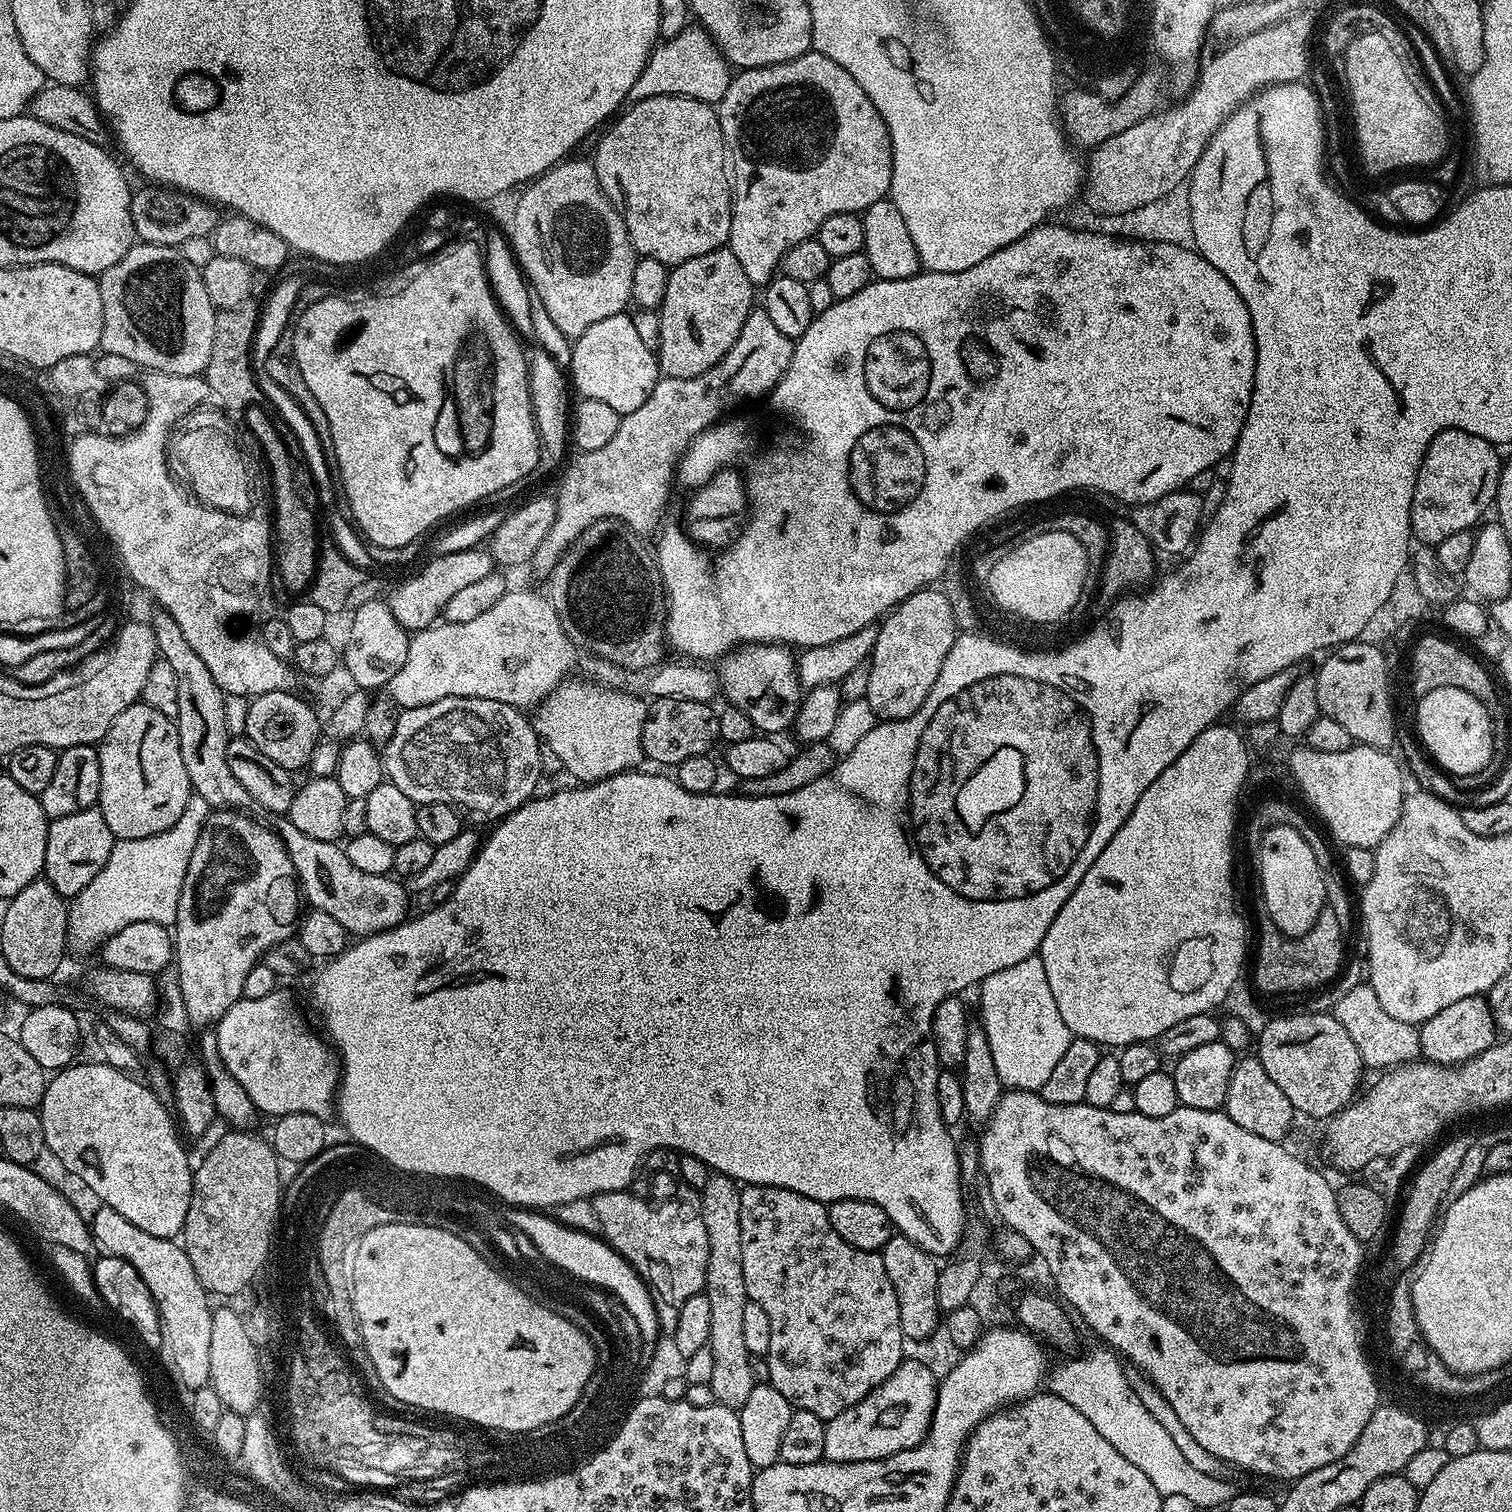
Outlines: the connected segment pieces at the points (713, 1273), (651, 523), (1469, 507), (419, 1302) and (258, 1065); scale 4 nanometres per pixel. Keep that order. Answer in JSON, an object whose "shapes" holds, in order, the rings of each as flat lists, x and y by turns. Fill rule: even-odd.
{"shapes":[[[711,1173,706,1186,700,1189,702,1220,705,1223,710,1254,707,1255,707,1276,704,1295,710,1302,710,1338,708,1347,714,1354,714,1378,710,1385,715,1403,739,1410,750,1398,757,1380,750,1370,751,1354,742,1339,742,1313,750,1303,742,1276,741,1187,730,1176]],[[756,306,746,318,738,342,706,374,698,374,698,378,665,376,657,380,650,398,638,410,621,416,618,434,606,446,580,452,569,466,560,493,554,496,554,526,550,526,550,534,542,538,542,546,533,554,531,567,551,570,578,534,599,520,623,520,637,534,655,533,670,504,676,465,693,438,736,410,731,408,759,396,767,397,786,374,793,347,792,339,774,326,770,314]],[[1457,428,1432,439,1416,475,1410,510,1412,534,1421,545,1438,545,1454,534,1475,529,1485,519,1484,511,1495,505,1500,485,1502,456,1496,452,1497,445,1486,438]],[[394,1224,394,1225,380,1225,375,1226,372,1230,364,1235,358,1245,357,1257,354,1258,354,1294,353,1306,357,1312,358,1326,361,1327,361,1342,363,1351,368,1351,368,1360,372,1363,372,1368,376,1371,376,1376,380,1379,380,1384,393,1396,396,1400,401,1400,404,1404,409,1404,412,1408,425,1408,428,1412,438,1412,444,1418,450,1418,452,1416,467,1416,465,1423,473,1421,476,1424,476,1428,480,1430,488,1430,491,1426,497,1425,504,1430,529,1430,531,1425,541,1426,546,1422,554,1422,558,1418,562,1418,579,1400,579,1396,586,1390,588,1377,591,1372,596,1368,596,1347,592,1343,590,1337,586,1333,580,1331,578,1325,572,1324,571,1320,567,1320,564,1317,550,1314,550,1311,545,1305,537,1302,533,1296,528,1296,524,1293,523,1287,518,1284,513,1284,499,1268,491,1268,489,1264,484,1261,482,1254,478,1254,478,1251,458,1238,457,1234,452,1234,449,1230,442,1228,435,1228,434,1226,426,1226,425,1224]],[[277,990,266,994,266,998,236,1000,234,1006,230,1006,230,1010,226,1010,226,1014,216,1021,214,1031,214,1043,226,1070,241,1083,242,1089,253,1100,253,1106,261,1113,269,1112,272,1118,303,1112,321,1118,333,1115,342,1065,337,1053,300,1021,290,993]]]}

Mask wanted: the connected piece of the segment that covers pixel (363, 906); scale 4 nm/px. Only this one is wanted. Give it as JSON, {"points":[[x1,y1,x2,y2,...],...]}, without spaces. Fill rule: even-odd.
{"points":[[277,815,272,821,272,831,286,846,290,862,294,862,303,899,307,903,309,900,313,909,330,914,348,934,356,938,373,936,409,919,410,893,399,879,391,875,362,874,362,870,357,870,351,864,350,858,346,858,339,843,302,834,302,830,298,830,298,826,294,826,294,822,290,822,287,815]]}

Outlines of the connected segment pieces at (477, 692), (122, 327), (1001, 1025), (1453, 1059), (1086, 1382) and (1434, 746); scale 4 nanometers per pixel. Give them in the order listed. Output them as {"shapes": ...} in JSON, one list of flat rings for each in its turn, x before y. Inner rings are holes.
{"shapes":[[[509,590,494,602,494,606,490,606,490,610,478,614,478,618,470,622,437,622,419,629,409,639,406,662,402,662,402,670,390,678,386,695,401,709,426,706,442,698,486,698,511,704,513,708,532,710,564,683,571,673,568,671,576,664,576,655,578,649,566,630,562,630,558,614,547,595]],[[143,242,133,243,130,250,126,250,126,254,122,254,122,258,118,258,118,262,114,262,114,266,110,266,110,270,99,273,98,283,100,286,100,293,102,294,102,338,100,339,100,348,107,354,118,354,118,358,127,358,129,362,134,362,137,369,147,370,149,372,165,372,166,374,182,374,183,376,198,376,207,373,208,363,210,362,210,354,214,350,214,334,216,333,216,317,218,309,210,302,210,294,206,294,206,286,204,285,204,273,199,267,196,268,183,256,179,247,167,248,161,244,145,244]],[[1039,955,1026,958,1014,966,1006,966,979,981,980,1020,994,1054,994,1067,1005,1089,1039,1093,1050,1078,1055,1064,1066,1054,1066,1046,1074,1039,1072,1031,1058,1014,1058,1002,1050,994,1046,982,1046,966]],[[1484,996,1462,998,1446,1006,1446,1010,1438,1010,1434,1018,1419,1025,1420,1050,1423,1059,1430,1064,1455,1066,1473,1060,1487,1050,1491,1044,1497,1043,1498,1029,1492,1011]],[[1092,1348,1088,1356,1081,1360,1068,1360,1057,1368,1056,1365,1053,1367,1050,1372,1050,1390,1058,1398,1070,1402,1074,1410,1079,1410,1093,1423,1106,1442,1129,1459,1138,1470,1142,1470,1146,1478,1154,1483,1154,1488,1162,1498,1170,1494,1185,1495,1190,1502,1194,1502,1198,1510,1223,1507,1233,1500,1238,1491,1237,1485,1209,1475,1186,1458,1171,1432,1130,1386,1121,1365,1123,1363,1119,1355,1111,1348]],[[1438,686,1417,700,1416,728,1425,753,1453,778,1477,776,1492,757,1492,718,1486,704,1454,686]]]}

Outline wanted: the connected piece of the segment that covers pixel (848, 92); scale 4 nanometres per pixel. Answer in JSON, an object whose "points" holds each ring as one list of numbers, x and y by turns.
{"points":[[810,50,790,62,737,71,732,77,726,94,720,100,718,115,726,152,730,157,730,172,734,177,732,221,730,222,727,247,732,249,734,258,738,258,742,270,746,270,746,278,750,278,753,286,767,285,768,281,777,275,780,259,791,248,798,246,798,242,813,239,817,230,822,226,822,222,826,222,826,218,830,218,830,214,863,213,865,208,870,207,874,202,885,199,891,193,892,143,890,142,890,134,886,130,886,122,878,114,874,102,870,102,866,90,862,90,862,86,858,86,858,82,854,82,854,78,850,74,846,74,846,70,842,70,842,66,838,66,838,62,834,62,834,58,826,58,826,54]]}

